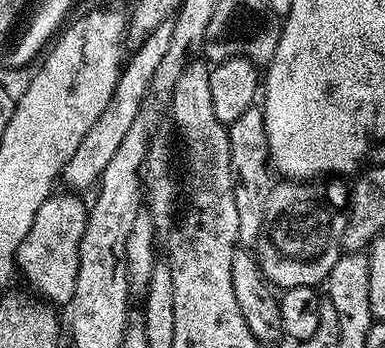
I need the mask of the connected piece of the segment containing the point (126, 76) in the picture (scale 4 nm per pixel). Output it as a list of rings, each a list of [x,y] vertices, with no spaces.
[[[166,19],[160,26],[154,27],[154,31],[133,48],[136,50],[123,66],[118,83],[114,87],[114,95],[110,95],[110,103],[106,103],[106,111],[98,115],[98,123],[94,123],[94,127],[86,131],[86,139],[78,143],[78,151],[74,151],[74,155],[70,155],[66,163],[62,181],[69,185],[67,187],[69,190],[84,191],[80,189],[88,188],[91,190],[99,182],[102,171],[106,171],[106,163],[110,163],[110,158],[114,156],[114,151],[118,151],[126,135],[126,130],[134,124],[134,115],[138,115],[140,108],[146,104],[147,97],[144,96],[149,96],[154,71],[158,71],[158,63],[162,63],[162,58],[170,47],[170,38],[174,36],[172,20]]]

